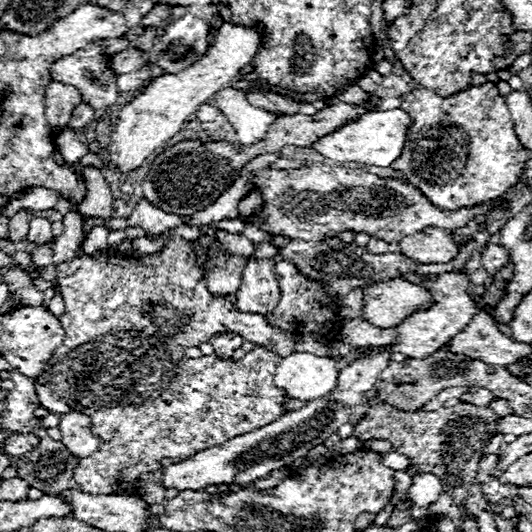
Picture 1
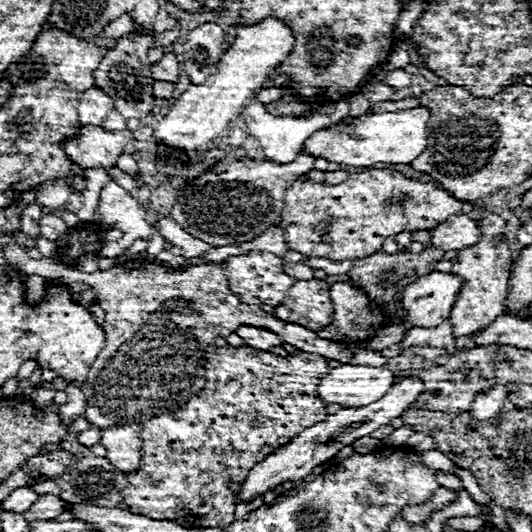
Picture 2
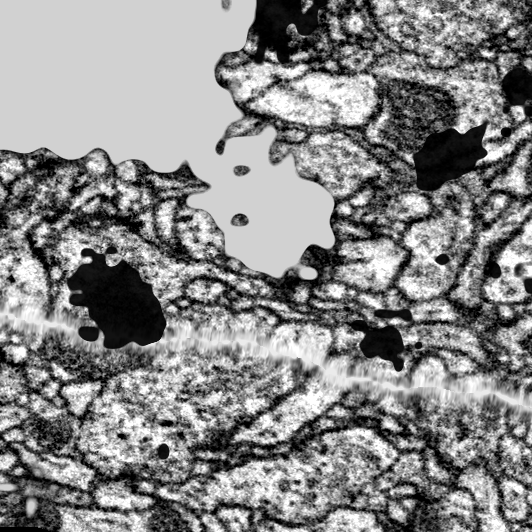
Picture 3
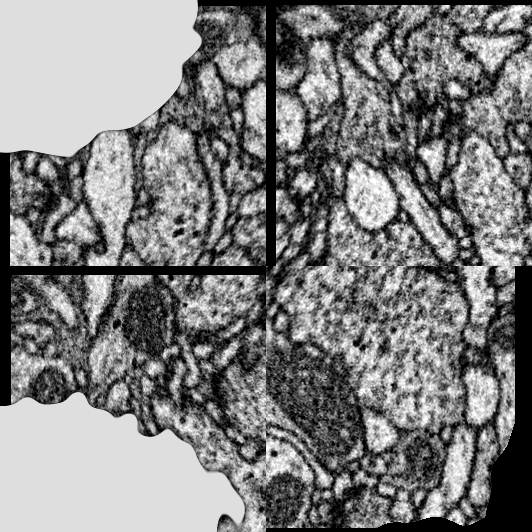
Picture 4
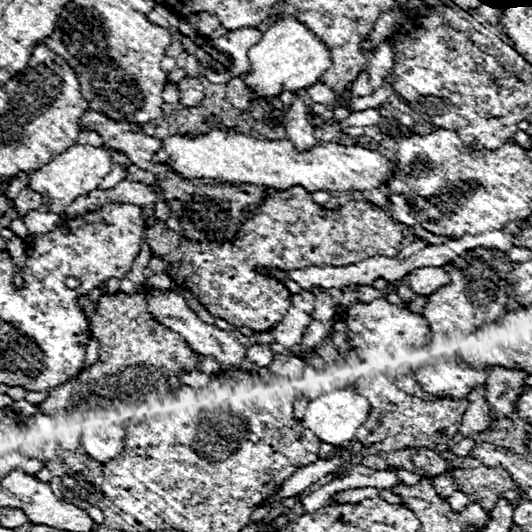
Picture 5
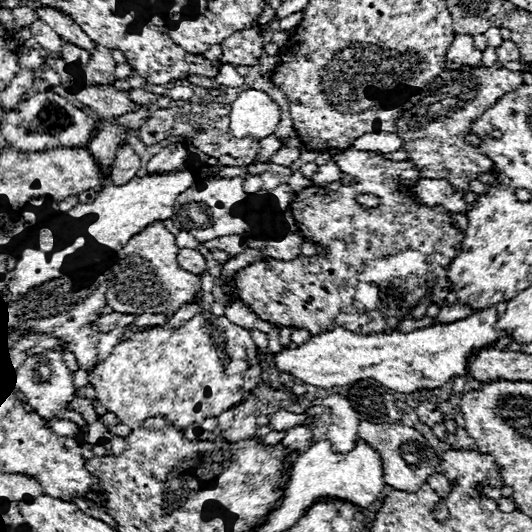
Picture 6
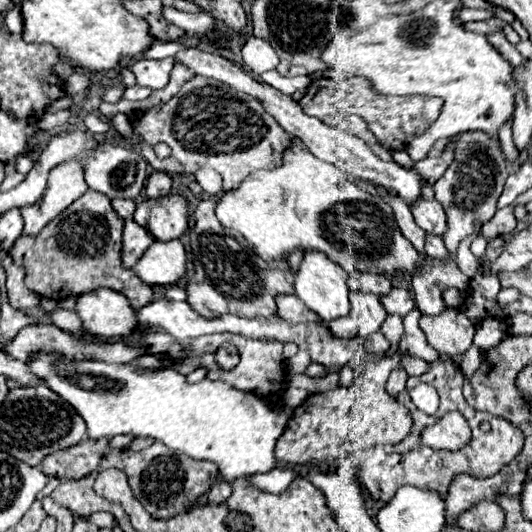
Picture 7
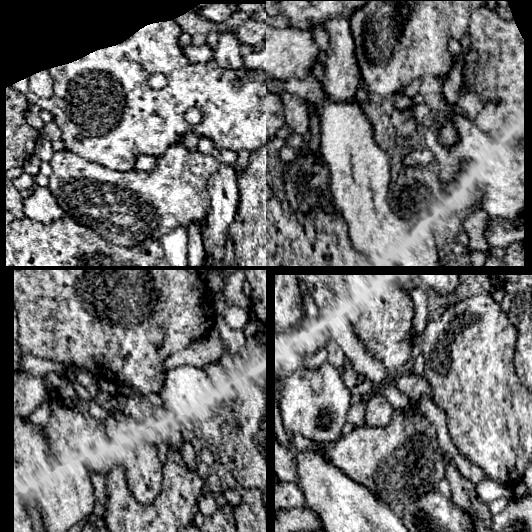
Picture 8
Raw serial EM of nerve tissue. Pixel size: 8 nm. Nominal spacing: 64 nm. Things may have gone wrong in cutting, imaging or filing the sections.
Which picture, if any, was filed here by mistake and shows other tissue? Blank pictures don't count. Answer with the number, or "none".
7

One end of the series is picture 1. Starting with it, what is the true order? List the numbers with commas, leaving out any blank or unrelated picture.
1, 2, 3, 4, 5, 8, 6

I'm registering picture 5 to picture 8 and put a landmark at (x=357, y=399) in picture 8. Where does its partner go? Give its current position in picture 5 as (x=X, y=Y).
(x=396, y=291)

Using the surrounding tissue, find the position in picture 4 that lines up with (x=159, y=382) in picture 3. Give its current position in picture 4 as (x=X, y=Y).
(x=363, y=348)

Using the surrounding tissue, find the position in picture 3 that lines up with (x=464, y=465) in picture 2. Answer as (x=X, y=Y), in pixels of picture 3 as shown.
(x=427, y=430)

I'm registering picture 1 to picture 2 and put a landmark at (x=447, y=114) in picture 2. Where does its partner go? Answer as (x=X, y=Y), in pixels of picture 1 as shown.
(x=417, y=118)

